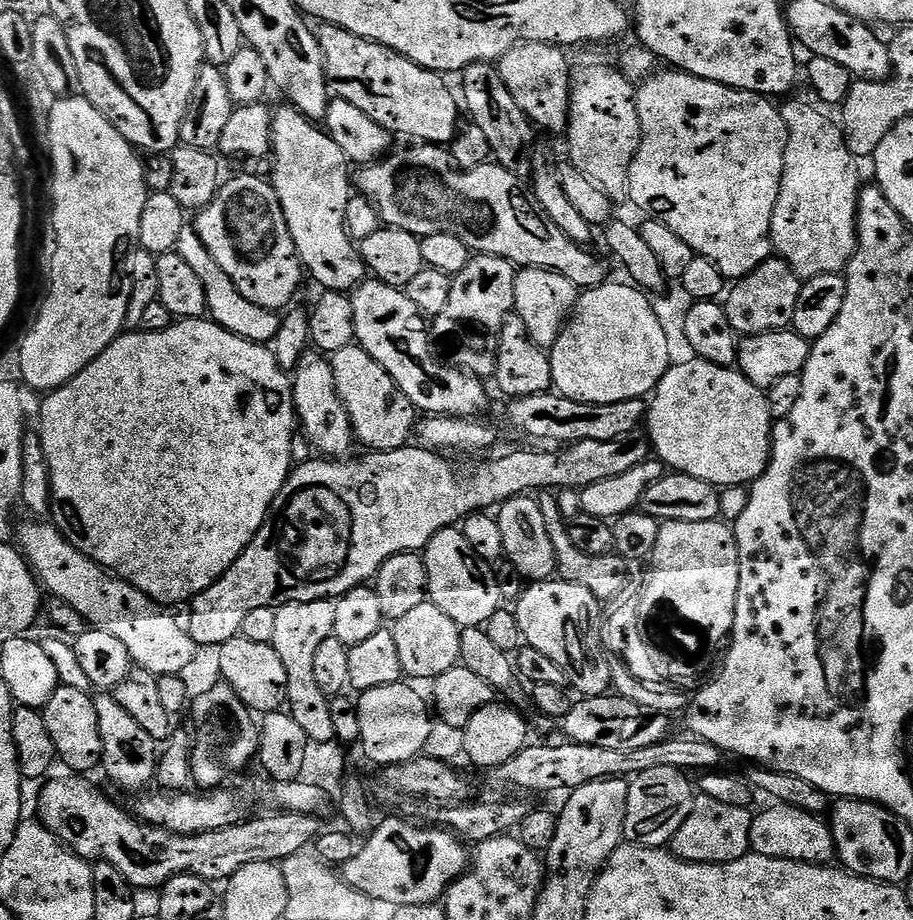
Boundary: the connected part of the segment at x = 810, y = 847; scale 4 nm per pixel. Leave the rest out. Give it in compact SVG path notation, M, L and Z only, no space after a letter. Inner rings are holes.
M785 804L771 807L753 817L748 839L749 849L757 856L779 860L802 861L806 864L829 865L836 854L831 827L813 812Z

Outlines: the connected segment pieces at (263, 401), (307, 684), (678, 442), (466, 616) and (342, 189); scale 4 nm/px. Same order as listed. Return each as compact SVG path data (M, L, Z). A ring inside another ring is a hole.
M208 318L181 319L171 324L165 332L125 331L101 356L94 358L86 370L79 372L71 382L55 392L47 393L43 400L38 433L52 484L51 519L78 551L127 584L133 584L142 590L144 596L161 606L195 600L198 594L202 594L214 582L218 582L226 570L230 570L232 563L244 553L248 543L268 519L272 503L294 467L290 442L298 432L298 417L292 401L289 373L278 366L271 347L238 338Z
M330 600L314 602L290 602L276 608L274 650L278 650L278 658L282 658L282 666L286 666L286 682L288 683L287 711L302 726L302 734L314 743L330 743L336 740L334 721L330 719L330 698L318 687L314 674L314 658L318 654L318 646L333 636L334 614L336 606Z
M699 358L691 359L685 364L673 363L660 379L656 391L651 393L646 408L646 435L651 451L655 459L672 472L702 478L702 482L710 482L721 490L751 485L764 475L772 454L774 421L765 389L754 386L754 382L747 380L736 368L723 368Z
M456 526L438 530L438 534L434 534L434 538L430 538L430 542L423 548L422 555L426 562L428 600L431 604L438 606L442 614L454 618L461 630L484 628L502 607L497 569L474 554L474 546L466 542L463 531Z
M284 106L284 108L276 108L272 118L272 150L270 153L270 161L272 160L272 176L270 175L270 183L272 189L276 191L278 202L282 206L282 214L288 223L290 230L290 238L294 238L294 246L296 253L300 255L301 265L321 284L321 289L330 292L347 292L351 293L352 289L366 278L366 269L364 267L364 260L360 256L360 249L357 241L353 240L348 234L348 202L354 195L354 180L348 177L348 168L350 169L350 161L346 158L346 154L342 154L342 146L338 146L338 142L334 142L334 138L330 138L327 131L319 123L310 121L303 116L300 111L291 106Z

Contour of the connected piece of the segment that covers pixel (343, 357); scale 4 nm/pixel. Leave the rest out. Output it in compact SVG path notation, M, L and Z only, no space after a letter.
M355 343L331 353L330 363L338 398L344 403L352 423L353 437L359 443L361 440L372 452L393 452L405 447L411 436L413 439L418 413L394 378L390 378L390 374L386 374L386 370L382 370L382 366L378 366L378 362Z

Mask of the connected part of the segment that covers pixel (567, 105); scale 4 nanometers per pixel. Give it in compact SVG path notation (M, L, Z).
M521 42L500 57L498 67L506 90L514 94L514 102L528 115L537 129L563 133L568 127L572 107L572 90L565 49L554 44Z

